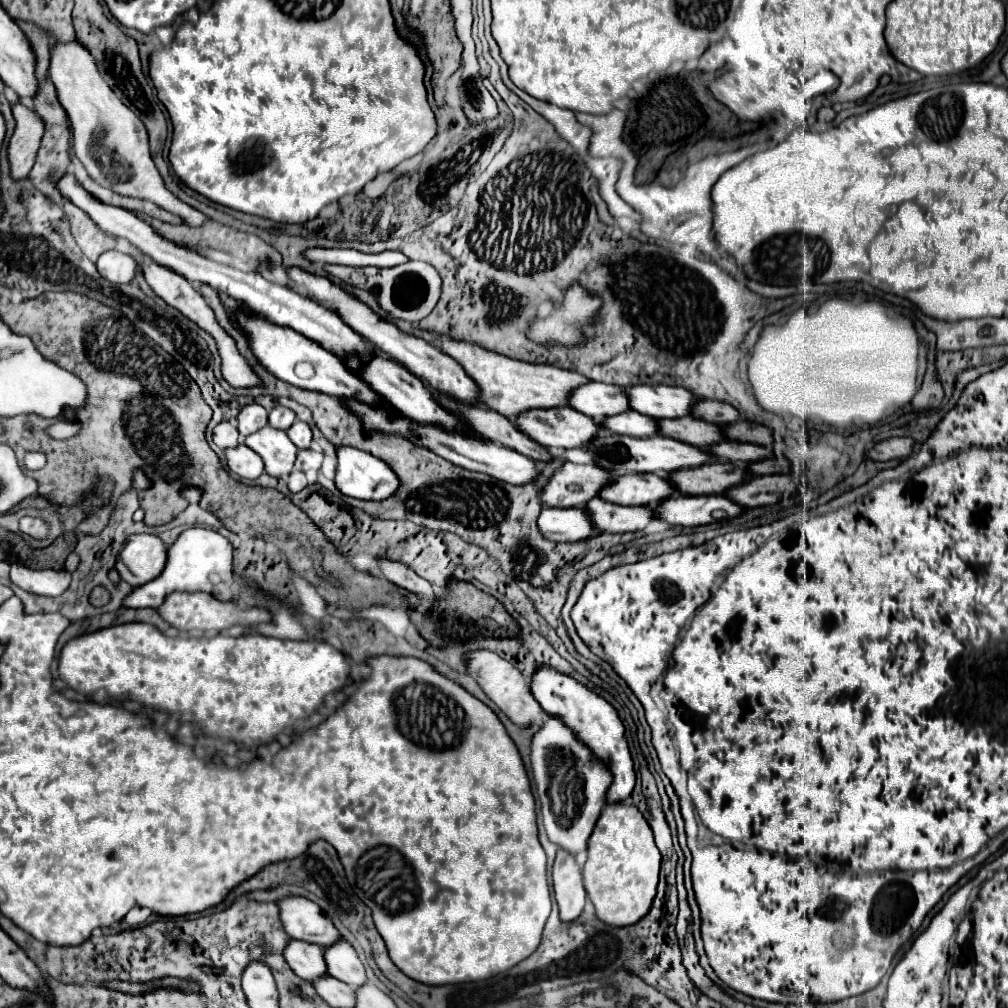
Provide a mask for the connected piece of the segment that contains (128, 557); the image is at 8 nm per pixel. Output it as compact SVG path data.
M136 534L128 538L128 544L118 556L116 570L130 586L142 586L164 570L168 560L168 548L158 536Z

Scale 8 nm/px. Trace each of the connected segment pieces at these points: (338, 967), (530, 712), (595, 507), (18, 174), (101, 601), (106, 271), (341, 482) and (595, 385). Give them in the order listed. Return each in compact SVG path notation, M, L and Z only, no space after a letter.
M340 940L332 948L326 948L324 956L326 956L330 976L338 978L340 982L344 982L352 988L360 988L366 984L364 966L358 960L356 950L346 940Z
M474 650L468 656L468 674L480 684L480 688L484 690L484 694L520 728L532 724L532 722L542 722L544 714L540 704L534 700L530 686L526 684L524 676L504 658L500 658L498 654L490 652L490 650Z
M590 500L586 504L592 524L600 532L640 532L656 520L654 506L616 506L606 500Z
M12 102L12 112L16 118L16 130L8 146L10 170L16 180L26 178L34 166L40 140L44 136L42 118L22 102Z
M98 586L90 594L89 601L95 607L100 607L107 604L110 600L110 593Z
M108 250L104 252L98 262L96 268L100 272L100 276L104 276L106 280L114 282L114 284L126 284L134 278L136 274L136 260L128 254L122 254L118 250Z
M342 446L338 448L336 488L344 496L380 502L396 494L400 478L384 460L356 448Z
M588 382L576 388L570 398L570 406L598 422L608 416L616 416L620 412L630 410L626 390L602 382Z

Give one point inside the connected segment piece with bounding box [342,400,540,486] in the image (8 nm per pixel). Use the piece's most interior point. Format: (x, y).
(501, 463)

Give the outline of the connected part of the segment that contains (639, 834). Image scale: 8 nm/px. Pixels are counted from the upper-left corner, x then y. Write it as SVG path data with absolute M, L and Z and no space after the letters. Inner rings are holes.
M620 802L620 804L608 804L604 812L600 814L600 820L596 822L596 828L588 842L588 858L582 868L584 876L584 888L588 898L592 900L596 908L596 916L610 926L632 926L640 918L646 916L646 912L652 906L652 900L656 896L656 884L658 884L658 872L660 872L660 852L654 844L652 828L648 826L646 818L640 814L640 810L634 804Z

